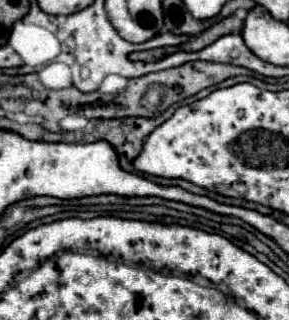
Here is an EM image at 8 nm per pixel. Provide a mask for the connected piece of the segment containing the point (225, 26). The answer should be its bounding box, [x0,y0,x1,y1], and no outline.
[203,16,243,46]

